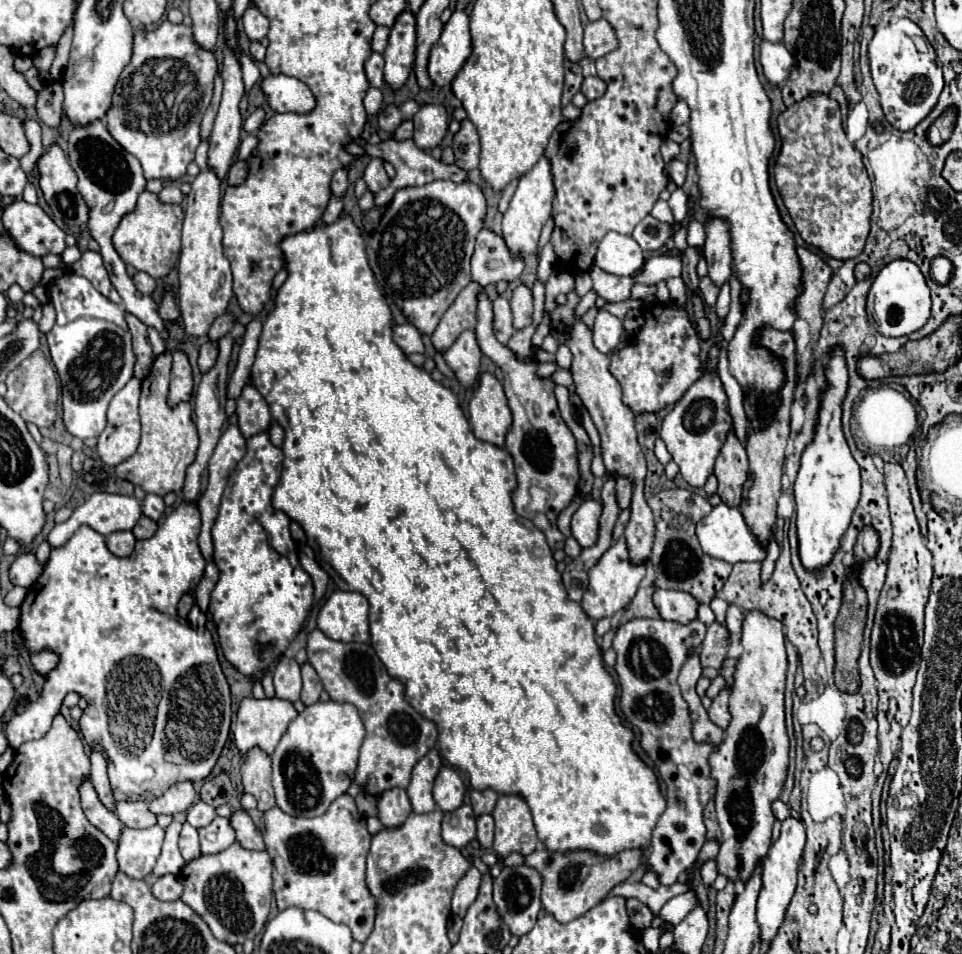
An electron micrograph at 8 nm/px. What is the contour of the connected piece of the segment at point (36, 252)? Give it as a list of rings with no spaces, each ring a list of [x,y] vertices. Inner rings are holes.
[[[16,198],[4,208],[2,224],[16,244],[32,256],[62,256],[66,250],[64,230],[60,230],[38,204],[28,204],[22,198]]]

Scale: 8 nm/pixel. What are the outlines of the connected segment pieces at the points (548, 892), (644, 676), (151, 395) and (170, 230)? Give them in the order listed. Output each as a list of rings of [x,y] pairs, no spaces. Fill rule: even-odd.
[[[538,848],[536,852],[526,856],[526,864],[542,874],[542,906],[546,908],[546,912],[550,912],[558,922],[570,922],[584,916],[590,908],[600,904],[614,886],[626,882],[638,870],[642,858],[642,848],[622,850],[612,856],[600,856],[588,850],[552,852],[546,848]]]
[[[662,618],[630,620],[616,632],[612,648],[616,650],[616,674],[620,682],[620,710],[630,726],[640,732],[640,746],[654,762],[660,778],[666,784],[666,810],[660,816],[648,858],[644,860],[646,870],[654,872],[660,884],[674,884],[678,874],[692,868],[698,858],[702,844],[706,842],[706,828],[702,822],[704,806],[716,794],[716,780],[710,774],[708,756],[714,752],[710,744],[696,744],[690,728],[688,704],[680,694],[678,672],[688,658],[688,648],[698,648],[704,640],[706,626],[700,620],[690,624],[676,624]],[[656,652],[656,660],[652,658]]]
[[[160,354],[154,360],[150,374],[142,382],[142,396],[140,396],[140,420],[142,420],[142,438],[140,446],[122,464],[116,466],[116,474],[122,480],[142,486],[146,492],[154,492],[158,496],[166,496],[168,492],[180,492],[184,488],[186,468],[196,458],[198,448],[198,434],[192,422],[192,408],[188,402],[178,404],[174,410],[168,408],[168,384],[170,384],[170,370],[172,370],[172,356]]]
[[[142,192],[138,196],[136,208],[128,212],[116,226],[112,244],[126,264],[132,264],[136,270],[148,272],[152,278],[162,278],[174,268],[178,260],[182,220],[184,212],[178,204],[162,204],[158,202],[156,194]]]

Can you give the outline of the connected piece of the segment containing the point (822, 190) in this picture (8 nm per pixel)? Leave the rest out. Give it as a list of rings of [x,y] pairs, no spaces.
[[[812,92],[800,102],[788,106],[778,116],[778,130],[782,136],[782,148],[774,164],[774,180],[800,238],[808,246],[818,248],[828,258],[838,258],[838,260],[856,258],[862,252],[866,236],[870,232],[872,182],[862,164],[862,154],[846,138],[840,104],[828,94]]]

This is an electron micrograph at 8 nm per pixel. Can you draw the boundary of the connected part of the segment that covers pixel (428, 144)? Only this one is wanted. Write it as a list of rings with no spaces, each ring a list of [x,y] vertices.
[[[424,104],[414,120],[414,142],[422,150],[438,146],[448,132],[448,114],[442,104]]]

